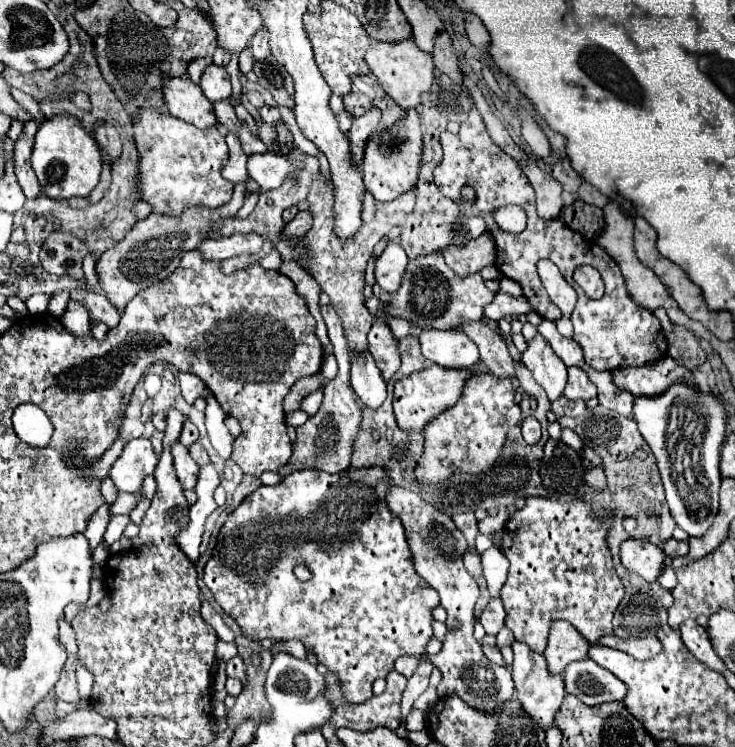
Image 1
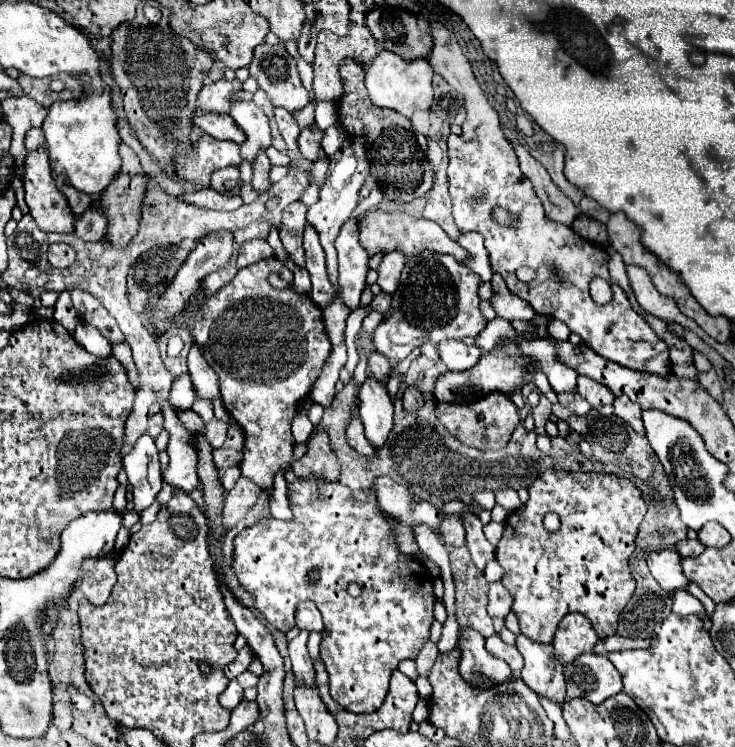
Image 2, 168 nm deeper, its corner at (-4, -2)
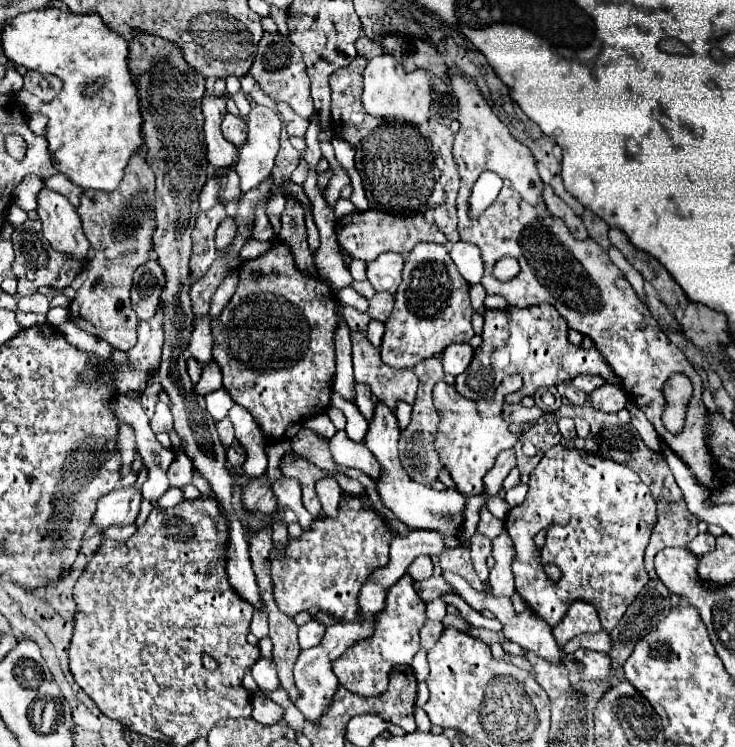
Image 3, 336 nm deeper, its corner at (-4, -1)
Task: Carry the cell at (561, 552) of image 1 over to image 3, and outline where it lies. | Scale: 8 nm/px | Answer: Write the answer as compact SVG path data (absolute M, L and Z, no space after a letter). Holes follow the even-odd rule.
M563 445L549 449L529 477L529 491L525 501L519 507L513 507L505 519L505 531L509 533L515 549L511 569L515 575L517 593L551 629L565 617L573 601L585 601L597 609L601 627L605 631L613 631L625 609L649 581L643 567L643 551L655 521L657 515L651 491L629 467L601 459L593 453L567 449ZM543 527L547 527L545 545L537 549L533 539ZM545 565L557 565L561 569L561 579L551 581L543 571Z

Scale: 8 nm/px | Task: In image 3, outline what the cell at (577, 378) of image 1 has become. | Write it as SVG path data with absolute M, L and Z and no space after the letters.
M609 383L597 387L595 391L589 393L589 401L595 409L599 411L605 411L605 413L617 413L619 409L625 407L625 401L627 401L627 393L619 387L613 387Z

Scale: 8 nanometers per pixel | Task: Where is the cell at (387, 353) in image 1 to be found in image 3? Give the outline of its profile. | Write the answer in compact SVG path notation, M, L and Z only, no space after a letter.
M419 243L405 255L403 281L395 293L395 307L385 321L385 335L379 347L383 363L395 369L411 369L451 343L467 343L475 335L471 315L469 283L451 261L449 249L437 243Z

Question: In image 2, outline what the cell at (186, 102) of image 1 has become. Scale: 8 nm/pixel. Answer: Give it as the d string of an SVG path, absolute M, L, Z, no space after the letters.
M197 112L193 118L193 124L217 140L231 140L237 144L245 142L245 132L241 128L237 128L237 124L233 124L233 118L229 114L201 114L201 112Z

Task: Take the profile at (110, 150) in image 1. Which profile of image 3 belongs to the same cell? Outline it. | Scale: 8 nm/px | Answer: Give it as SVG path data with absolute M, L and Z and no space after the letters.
M135 151L125 169L125 179L117 191L83 191L81 205L77 207L85 237L93 249L93 259L87 269L85 283L77 289L77 295L71 301L73 307L69 305L71 321L79 329L93 333L121 351L129 351L137 341L135 331L139 319L131 309L130 291L133 271L149 259L151 235L155 231L153 203L155 175L145 163L143 153Z

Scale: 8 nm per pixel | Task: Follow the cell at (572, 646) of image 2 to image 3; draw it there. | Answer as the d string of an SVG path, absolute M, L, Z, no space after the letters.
M577 601L569 607L567 615L561 619L561 623L553 629L555 641L559 647L563 647L569 639L581 633L597 633L601 631L601 623L597 617L597 611L593 605L585 601Z

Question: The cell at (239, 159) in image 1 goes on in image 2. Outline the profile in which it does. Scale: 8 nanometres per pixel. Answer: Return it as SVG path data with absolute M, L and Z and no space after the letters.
M223 168L215 171L212 175L211 184L223 184L223 186L235 186L239 182L239 168Z

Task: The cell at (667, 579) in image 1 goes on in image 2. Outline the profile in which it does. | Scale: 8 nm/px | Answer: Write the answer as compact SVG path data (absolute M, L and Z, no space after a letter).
M677 590L673 594L673 612L681 614L681 616L687 616L687 614L705 614L705 608L687 590Z

